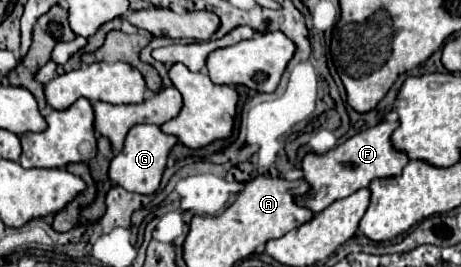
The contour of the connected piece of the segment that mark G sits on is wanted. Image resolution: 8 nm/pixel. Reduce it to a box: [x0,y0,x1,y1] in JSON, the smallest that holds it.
[109,125,177,195]

